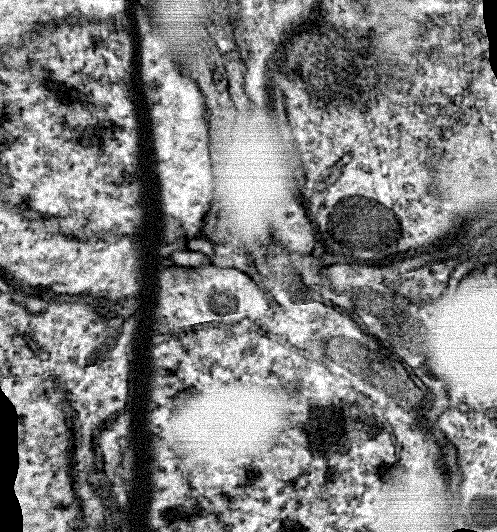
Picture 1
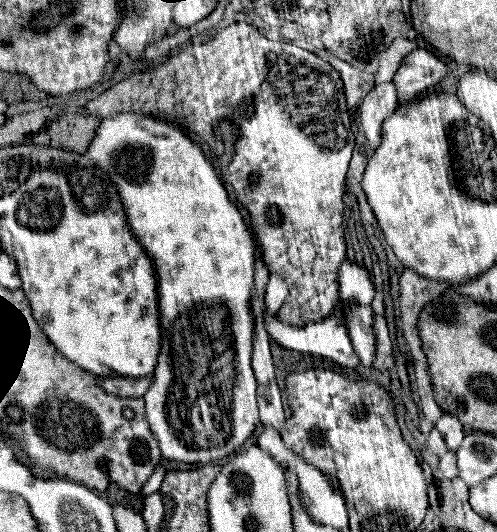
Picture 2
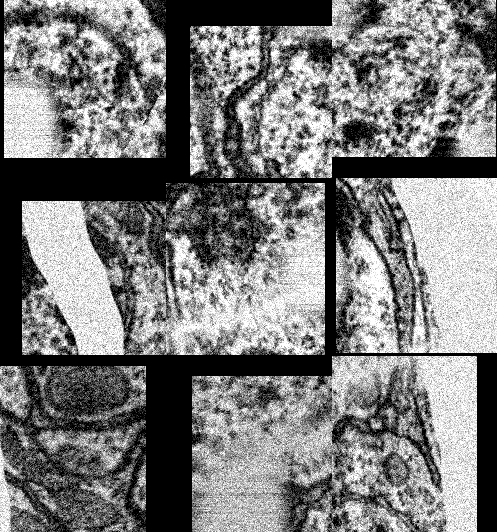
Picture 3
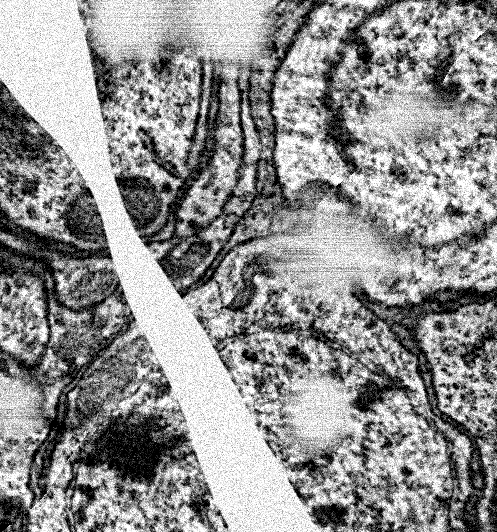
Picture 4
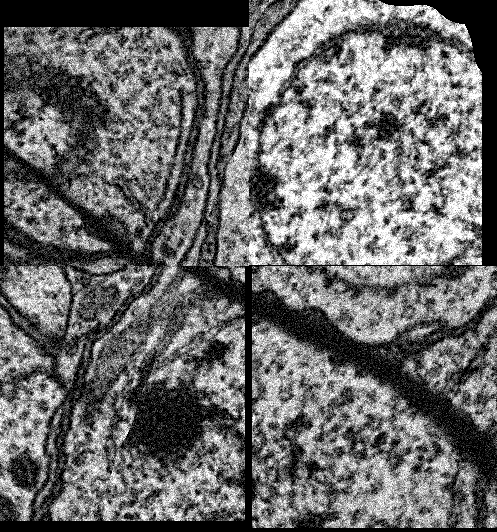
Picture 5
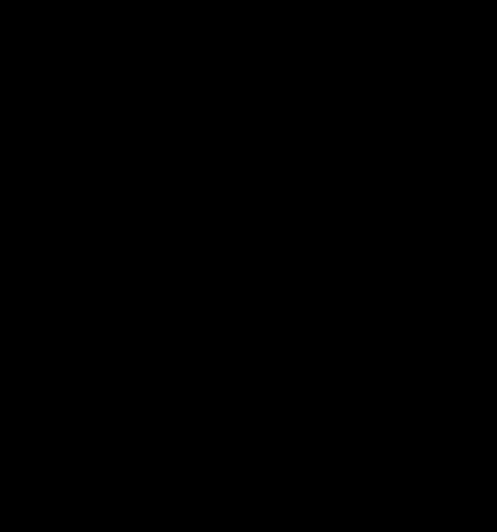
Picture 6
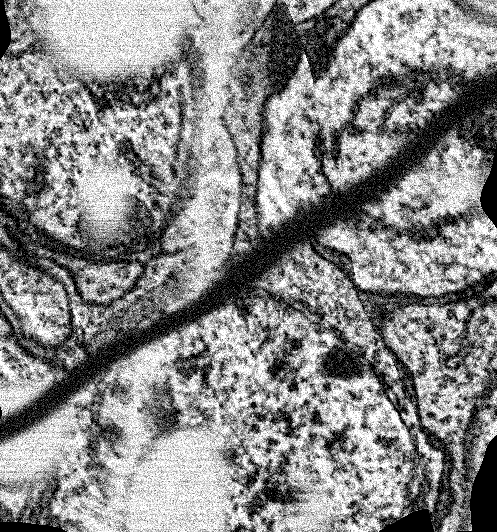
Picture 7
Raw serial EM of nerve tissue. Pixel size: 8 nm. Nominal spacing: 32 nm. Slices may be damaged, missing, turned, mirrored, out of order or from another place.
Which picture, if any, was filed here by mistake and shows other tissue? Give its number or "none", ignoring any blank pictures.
2

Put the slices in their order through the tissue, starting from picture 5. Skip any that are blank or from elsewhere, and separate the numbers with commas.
5, 4, 3, 1, 7

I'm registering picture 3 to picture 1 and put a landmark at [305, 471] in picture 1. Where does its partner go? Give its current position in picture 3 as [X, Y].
[476, 86]

